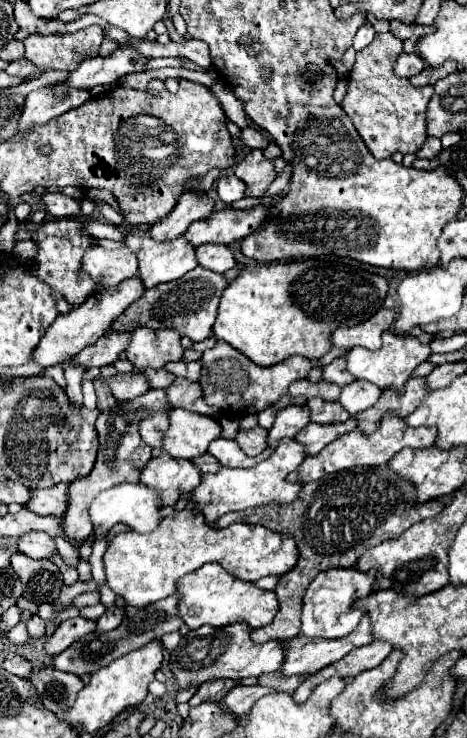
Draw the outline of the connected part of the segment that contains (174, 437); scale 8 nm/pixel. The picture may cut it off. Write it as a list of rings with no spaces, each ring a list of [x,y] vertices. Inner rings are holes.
[[[176,408],[168,414],[170,428],[164,432],[164,442],[158,448],[172,458],[196,458],[202,456],[208,444],[220,438],[220,424],[210,416],[192,414]]]

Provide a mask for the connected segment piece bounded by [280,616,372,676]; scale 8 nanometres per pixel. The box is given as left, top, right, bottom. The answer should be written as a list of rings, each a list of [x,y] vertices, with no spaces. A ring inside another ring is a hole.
[[[362,616],[356,630],[340,640],[328,642],[326,638],[304,638],[298,634],[296,638],[282,644],[284,648],[284,664],[280,672],[284,676],[310,676],[320,668],[334,664],[344,658],[358,646],[366,646],[372,642],[370,634],[370,618]]]

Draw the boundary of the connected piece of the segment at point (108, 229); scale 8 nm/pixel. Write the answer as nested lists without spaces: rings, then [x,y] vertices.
[[[90,220],[84,224],[84,230],[96,238],[110,238],[110,240],[122,240],[122,232],[112,226],[112,224],[104,224],[100,220]]]

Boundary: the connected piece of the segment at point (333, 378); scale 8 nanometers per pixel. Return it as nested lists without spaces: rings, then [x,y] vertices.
[[[340,356],[336,360],[332,360],[332,364],[328,364],[322,372],[322,380],[324,382],[332,382],[332,384],[338,384],[338,386],[344,386],[344,384],[350,384],[354,382],[352,374],[346,372],[346,358]]]

